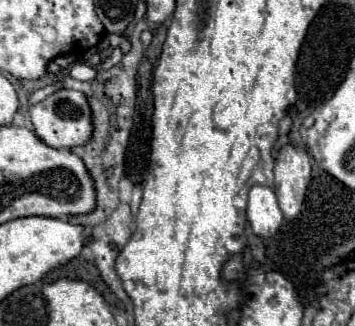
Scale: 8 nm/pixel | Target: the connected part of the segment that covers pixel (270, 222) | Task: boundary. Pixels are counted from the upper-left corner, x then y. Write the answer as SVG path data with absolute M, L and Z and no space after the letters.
M253 185L249 191L249 203L247 203L247 219L251 223L251 229L259 237L271 237L277 233L283 213L277 203L277 195L271 187Z

